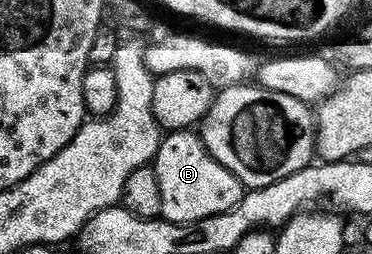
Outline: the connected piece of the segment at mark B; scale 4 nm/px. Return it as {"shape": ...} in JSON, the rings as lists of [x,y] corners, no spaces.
{"shape":[[[172,130],[161,139],[154,159],[158,190],[162,193],[160,216],[175,224],[198,222],[214,214],[229,212],[246,191],[240,179],[208,153],[192,130]]]}

